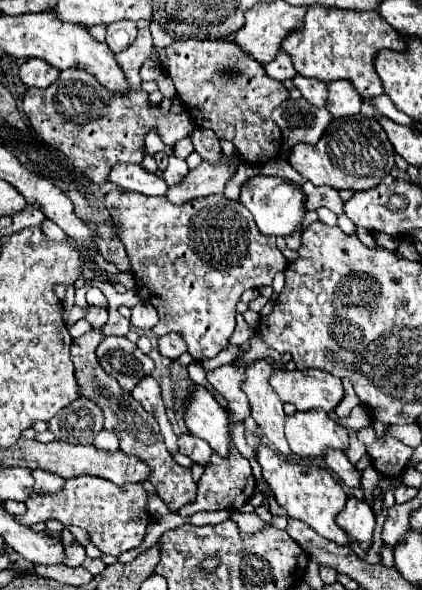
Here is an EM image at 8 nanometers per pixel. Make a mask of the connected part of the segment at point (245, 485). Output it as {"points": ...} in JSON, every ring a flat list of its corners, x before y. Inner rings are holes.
{"points":[[229,433,229,455,221,457,217,453,211,455,209,465,205,467,205,473,199,481,199,491,197,491,197,499,191,505,185,505,179,515,187,517,193,515,197,511,211,511,211,509,239,509,243,503,249,501,249,497,255,491,255,477,251,473,251,465,249,461,237,451,231,433]]}

